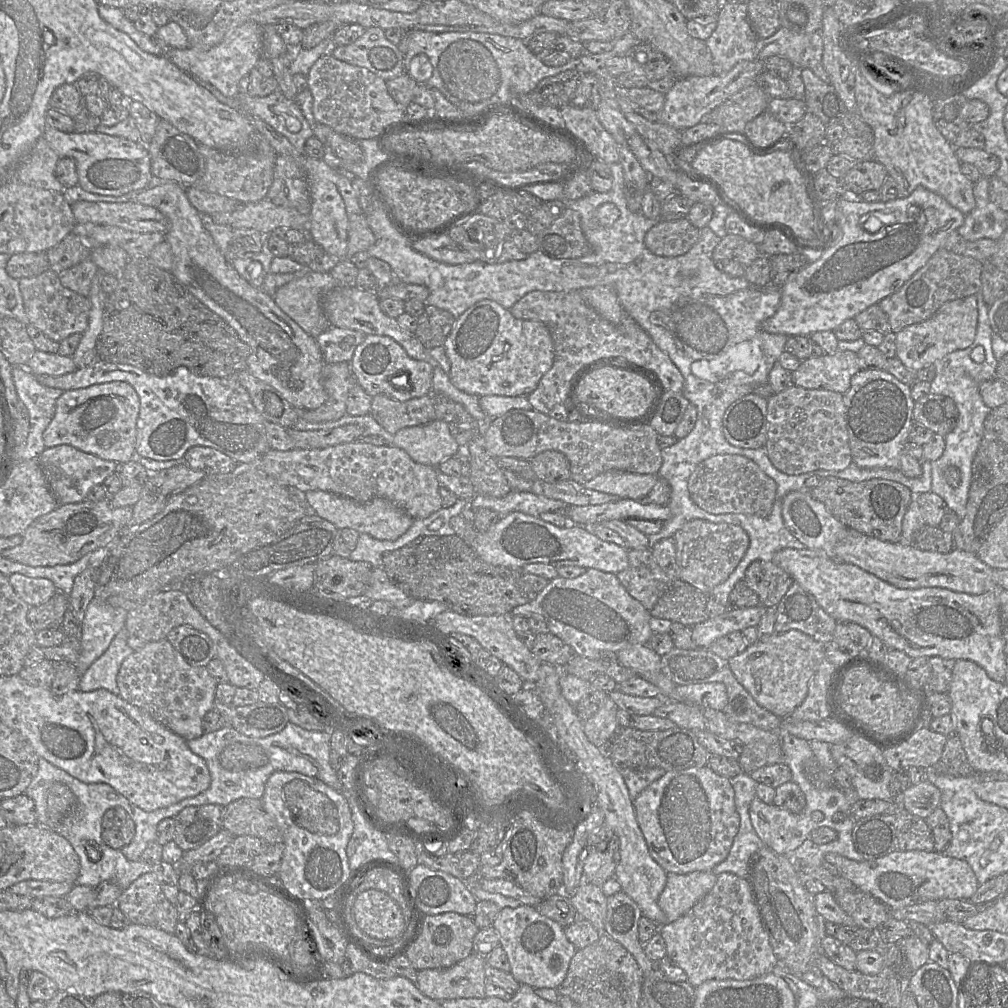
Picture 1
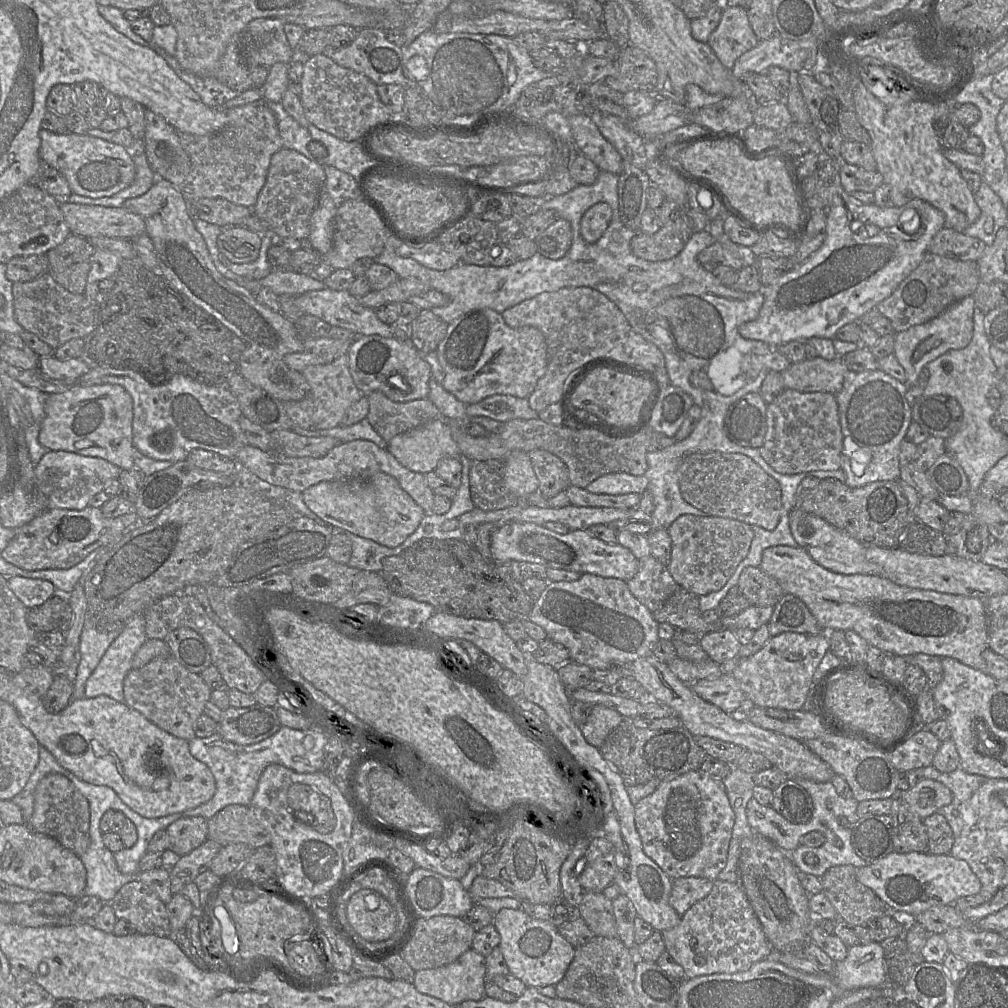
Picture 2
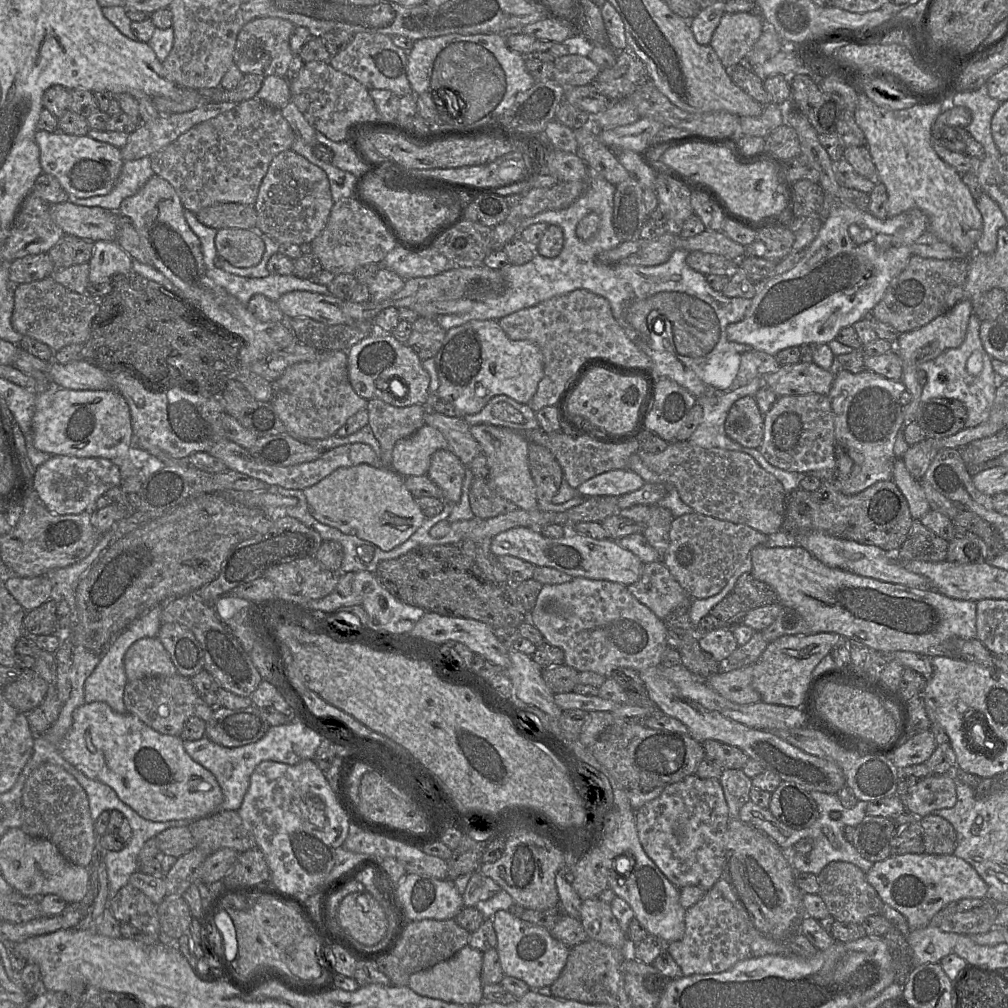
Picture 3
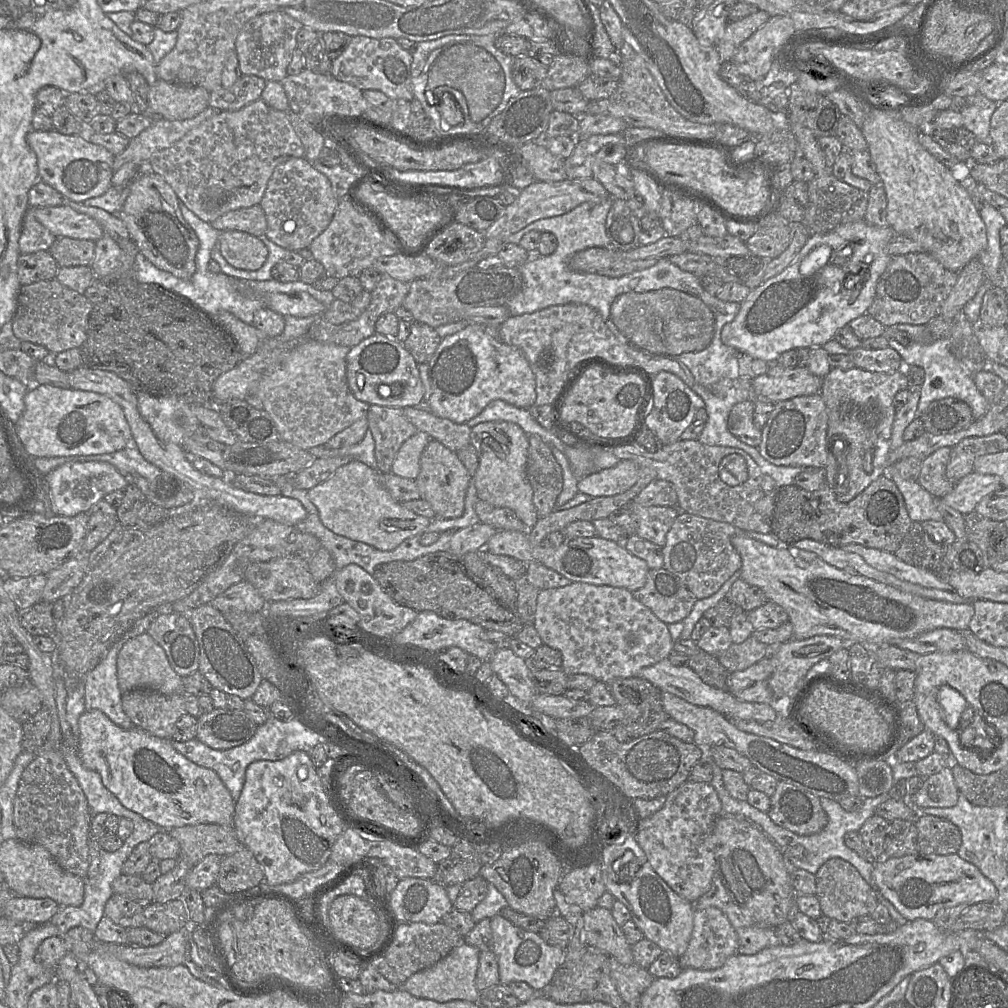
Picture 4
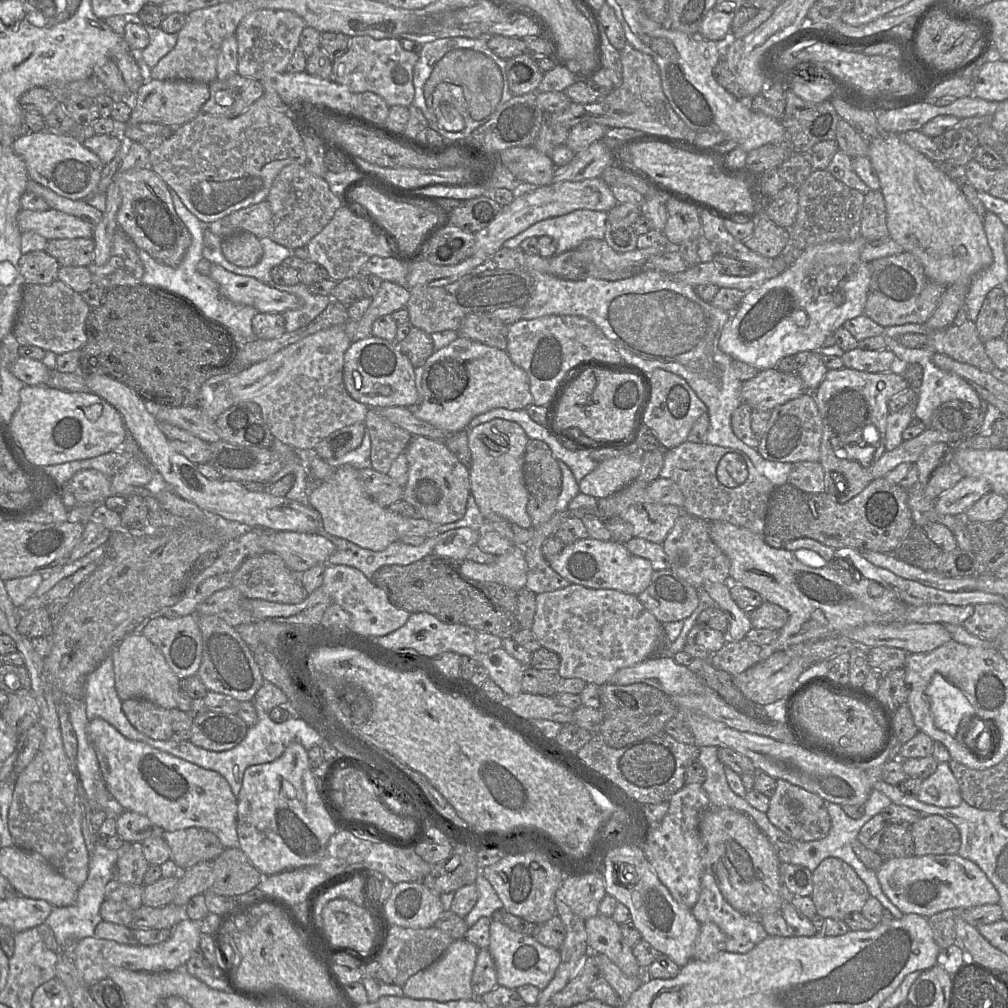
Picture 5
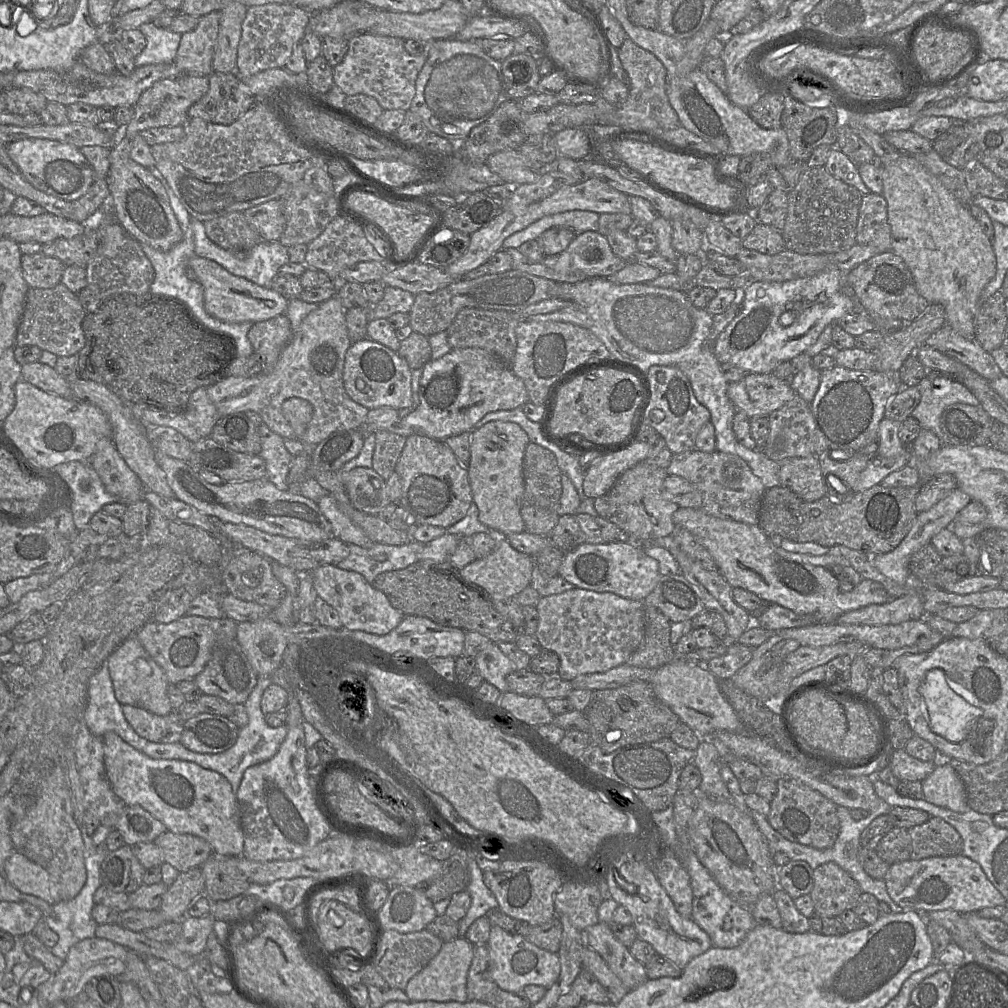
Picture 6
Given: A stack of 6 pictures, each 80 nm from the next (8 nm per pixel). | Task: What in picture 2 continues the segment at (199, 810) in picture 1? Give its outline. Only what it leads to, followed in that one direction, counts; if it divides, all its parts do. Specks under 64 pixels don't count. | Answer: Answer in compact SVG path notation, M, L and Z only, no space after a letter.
M182 817L166 828L169 847L179 856L186 855L208 839L208 823L203 817Z

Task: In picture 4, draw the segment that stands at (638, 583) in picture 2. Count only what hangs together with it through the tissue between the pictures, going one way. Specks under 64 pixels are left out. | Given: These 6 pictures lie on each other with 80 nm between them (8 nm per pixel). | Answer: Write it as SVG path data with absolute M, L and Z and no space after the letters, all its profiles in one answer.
M665 568L650 569L645 585L632 593L667 625L683 621L697 600L685 584Z

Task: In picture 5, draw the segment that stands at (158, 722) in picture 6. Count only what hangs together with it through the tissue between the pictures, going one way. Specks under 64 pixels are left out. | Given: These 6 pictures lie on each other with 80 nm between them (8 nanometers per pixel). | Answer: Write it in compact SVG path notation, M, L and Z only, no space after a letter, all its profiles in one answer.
M145 699L122 701L129 722L141 733L155 740L169 740L172 734L172 709L165 709Z

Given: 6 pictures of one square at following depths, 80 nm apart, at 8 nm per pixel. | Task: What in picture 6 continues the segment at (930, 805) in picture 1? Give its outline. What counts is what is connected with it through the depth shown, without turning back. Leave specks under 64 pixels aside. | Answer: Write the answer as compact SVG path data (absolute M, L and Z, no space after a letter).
M950 764L937 766L922 781L924 800L936 806L964 813L971 808L967 802L965 785Z

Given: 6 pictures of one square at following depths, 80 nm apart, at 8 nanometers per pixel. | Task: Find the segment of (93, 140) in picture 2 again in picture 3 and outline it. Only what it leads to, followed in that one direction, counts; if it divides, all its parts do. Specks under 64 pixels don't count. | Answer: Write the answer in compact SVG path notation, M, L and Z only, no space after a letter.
M37 130L35 140L40 150L42 172L54 176L69 196L90 198L109 194L124 164L119 148L87 135L75 136Z

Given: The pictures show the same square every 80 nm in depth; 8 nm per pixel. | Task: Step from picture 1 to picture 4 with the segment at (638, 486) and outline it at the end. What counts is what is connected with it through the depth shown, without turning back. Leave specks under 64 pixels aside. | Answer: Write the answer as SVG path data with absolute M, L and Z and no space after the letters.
M620 460L615 466L593 473L578 481L578 491L591 497L614 496L632 488L639 478L639 466Z

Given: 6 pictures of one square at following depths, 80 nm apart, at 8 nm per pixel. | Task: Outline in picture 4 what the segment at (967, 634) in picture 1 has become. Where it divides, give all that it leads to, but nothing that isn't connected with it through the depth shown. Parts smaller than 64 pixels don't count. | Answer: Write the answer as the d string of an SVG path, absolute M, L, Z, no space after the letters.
M734 535L731 543L741 557L740 579L759 587L769 601L780 605L793 626L792 639L818 635L836 636L868 647L889 645L895 639L912 638L938 628L964 631L974 615L972 602L955 604L902 592L859 574L838 569L817 556L812 562L794 556L785 545L769 546L746 535Z

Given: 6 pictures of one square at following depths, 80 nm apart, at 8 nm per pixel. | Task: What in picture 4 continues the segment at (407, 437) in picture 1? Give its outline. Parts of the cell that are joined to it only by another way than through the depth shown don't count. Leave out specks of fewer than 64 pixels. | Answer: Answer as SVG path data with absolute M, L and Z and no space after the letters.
M421 431L407 439L396 454L391 473L415 480L420 472L420 457L430 440L431 437Z

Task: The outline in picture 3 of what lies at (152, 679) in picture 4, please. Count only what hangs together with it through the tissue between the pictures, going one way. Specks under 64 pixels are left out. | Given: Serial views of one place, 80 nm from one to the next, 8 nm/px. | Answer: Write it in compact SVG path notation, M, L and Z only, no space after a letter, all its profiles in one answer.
M146 637L134 642L124 655L124 669L128 681L177 673L168 652L157 637Z

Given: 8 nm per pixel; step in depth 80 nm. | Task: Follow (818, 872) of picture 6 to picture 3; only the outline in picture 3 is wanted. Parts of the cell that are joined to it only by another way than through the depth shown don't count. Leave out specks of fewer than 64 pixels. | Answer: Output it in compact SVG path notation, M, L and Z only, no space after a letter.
M834 861L817 875L819 895L835 920L861 924L868 916L881 914L885 903L867 881L866 874L850 862Z

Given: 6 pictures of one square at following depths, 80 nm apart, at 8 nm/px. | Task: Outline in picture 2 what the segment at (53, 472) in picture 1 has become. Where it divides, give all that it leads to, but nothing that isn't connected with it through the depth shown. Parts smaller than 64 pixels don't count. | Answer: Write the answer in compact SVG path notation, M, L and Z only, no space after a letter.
M49 450L35 465L36 488L44 497L47 508L83 510L89 506L89 501L94 495L103 491L107 481L118 479L120 472L119 467L99 457L84 456L63 450Z

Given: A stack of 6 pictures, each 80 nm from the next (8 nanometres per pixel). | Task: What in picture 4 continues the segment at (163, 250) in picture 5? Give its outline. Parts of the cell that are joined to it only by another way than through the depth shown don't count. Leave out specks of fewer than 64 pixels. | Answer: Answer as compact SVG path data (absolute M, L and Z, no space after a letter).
M150 170L139 173L129 183L129 195L118 217L125 224L139 252L154 266L181 279L193 276L199 240L182 217L179 199L163 177Z

